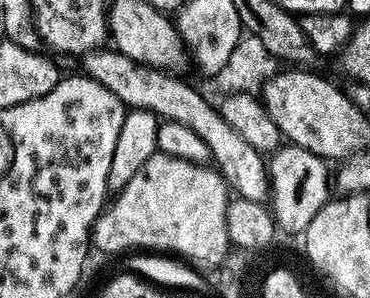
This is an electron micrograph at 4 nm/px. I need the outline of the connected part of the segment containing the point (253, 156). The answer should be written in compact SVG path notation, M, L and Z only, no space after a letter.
M116 47L95 49L91 53L84 54L80 61L82 67L85 68L82 69L84 76L90 77L95 83L103 83L103 87L107 87L107 91L111 91L111 95L118 97L129 109L146 109L148 113L157 114L161 121L174 121L183 123L183 127L191 127L191 131L195 131L195 135L199 135L199 139L203 139L203 143L207 143L209 156L215 164L217 172L225 178L226 185L236 196L252 201L268 202L269 167L266 158L258 149L251 147L251 143L247 143L247 139L241 138L231 128L231 123L227 123L227 119L223 119L220 108L216 104L212 105L195 86L188 85L183 78L177 77L181 75L174 75L172 72L139 63L120 53Z

